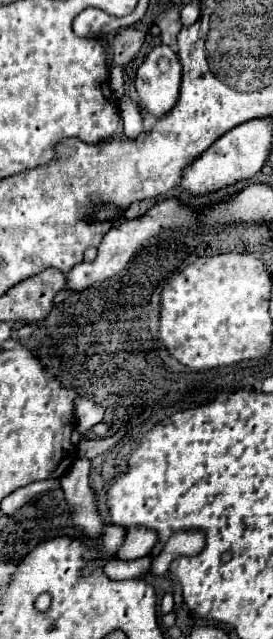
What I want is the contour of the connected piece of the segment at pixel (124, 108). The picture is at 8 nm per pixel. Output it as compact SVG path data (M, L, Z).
M123 96L119 100L119 114L123 118L123 126L125 126L125 138L135 138L137 134L143 132L143 118L141 118L141 110L139 106L129 100L127 96Z

